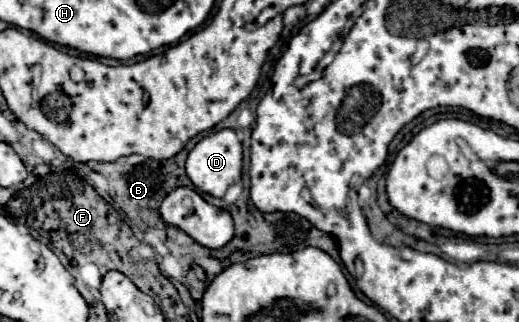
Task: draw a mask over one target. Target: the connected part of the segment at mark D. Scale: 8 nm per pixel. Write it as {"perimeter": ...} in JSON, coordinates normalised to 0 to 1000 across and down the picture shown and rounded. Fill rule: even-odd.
{"perimeter":[[[430,398],[422,410],[410,410],[410,416],[399,416],[395,429],[387,429],[376,447],[376,460],[364,472],[364,491],[356,509],[360,547],[368,553],[376,584],[387,596],[399,596],[407,609],[418,609],[418,615],[430,615],[437,584],[464,559],[466,516],[468,460],[464,460],[464,441],[461,441],[453,404],[445,404],[445,398]]]}

